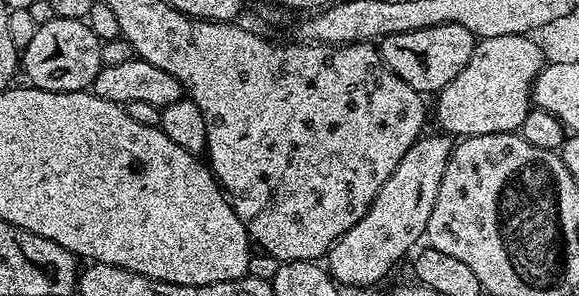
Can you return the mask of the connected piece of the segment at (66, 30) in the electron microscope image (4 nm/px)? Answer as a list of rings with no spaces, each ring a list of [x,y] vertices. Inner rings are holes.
[[[55,16],[52,22],[38,25],[32,42],[21,49],[20,68],[33,87],[49,92],[80,92],[89,89],[96,74],[104,65],[101,58],[103,41],[92,34],[85,20],[60,18]]]

